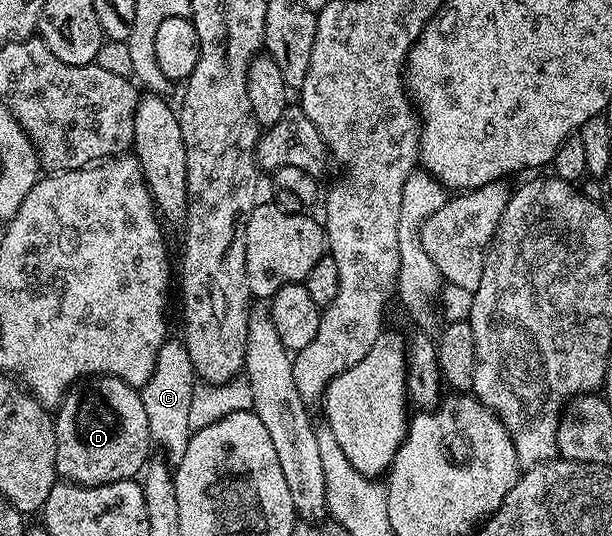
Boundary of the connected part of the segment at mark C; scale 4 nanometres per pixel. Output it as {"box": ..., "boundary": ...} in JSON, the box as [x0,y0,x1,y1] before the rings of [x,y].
{"box":[140,337,195,465],"boundary":[[[174,337],[167,338],[156,359],[152,377],[148,377],[148,381],[140,390],[144,401],[144,413],[148,413],[150,438],[155,444],[162,443],[163,449],[166,450],[165,458],[174,465],[178,464],[180,457],[184,457],[184,449],[188,449],[188,441],[192,434],[188,425],[188,413],[191,410],[195,384],[192,357],[188,357],[185,342],[178,340],[177,343]]]}

